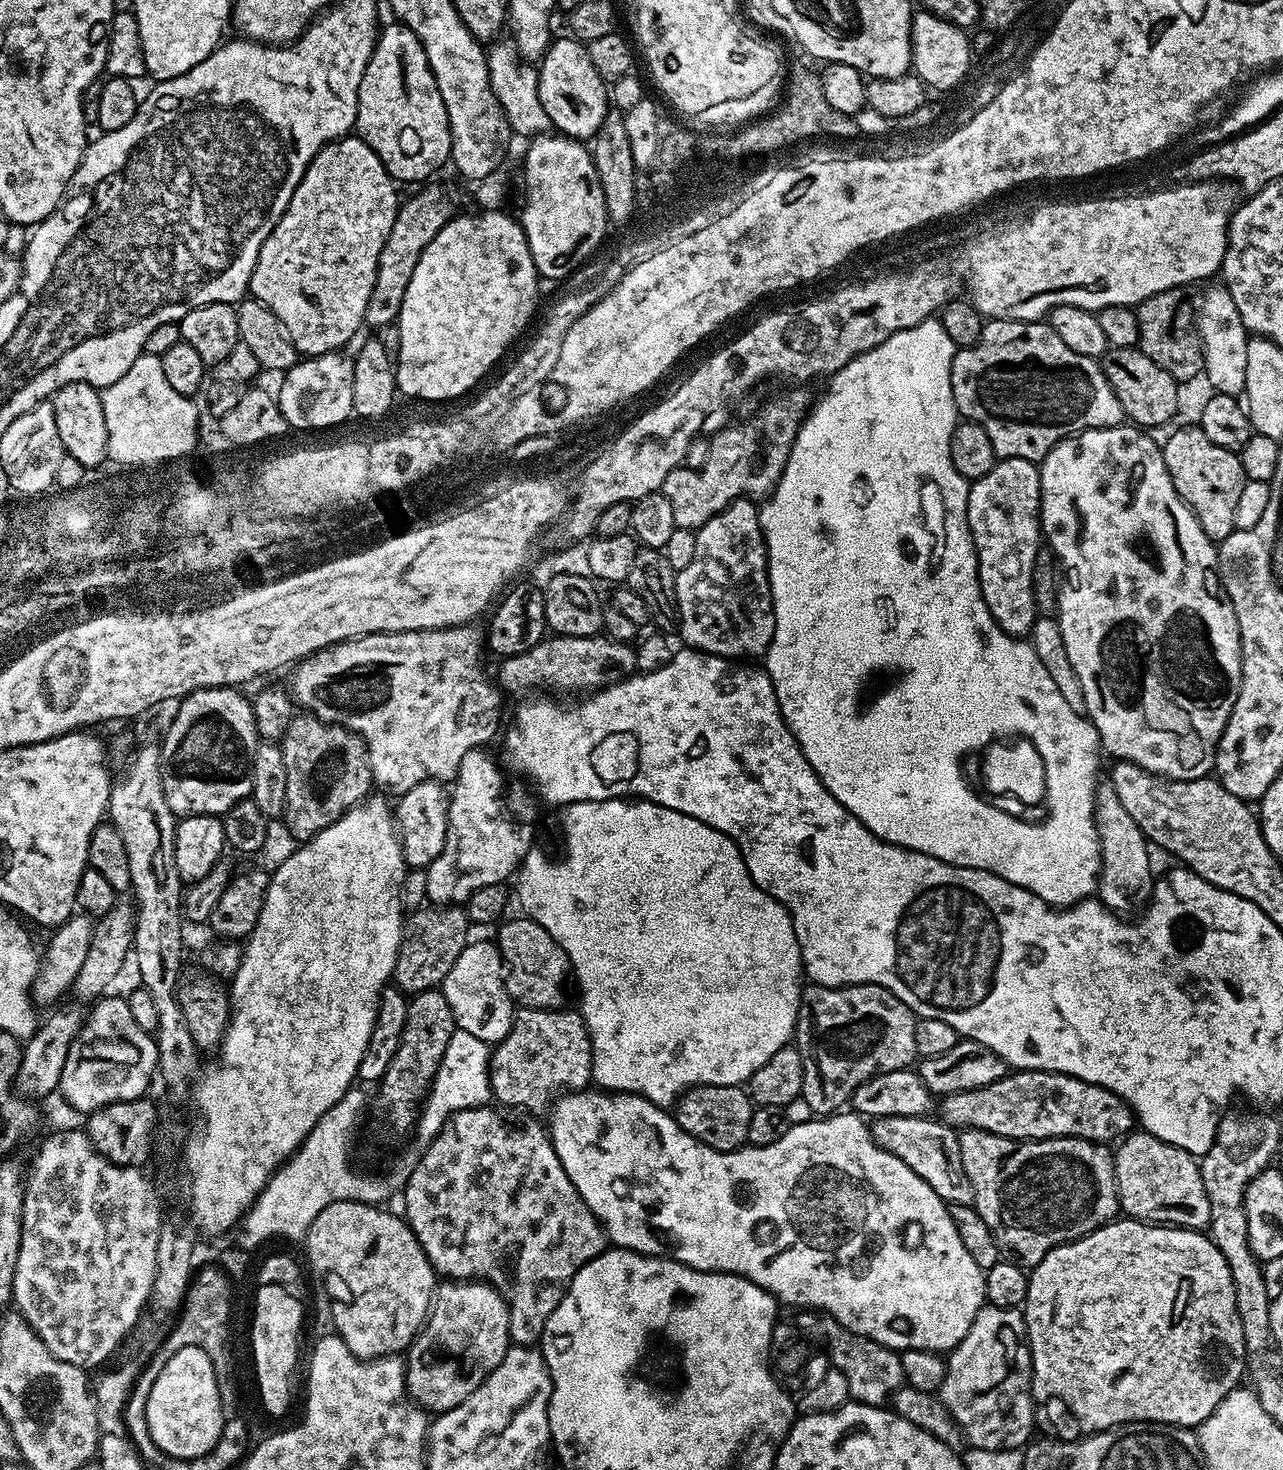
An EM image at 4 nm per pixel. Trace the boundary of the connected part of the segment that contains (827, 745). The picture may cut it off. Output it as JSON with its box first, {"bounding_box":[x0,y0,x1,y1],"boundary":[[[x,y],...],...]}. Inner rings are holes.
{"bounding_box":[759,318,1101,910],"boundary":[[[929,318],[923,320],[918,326],[910,326],[906,330],[896,332],[890,338],[886,338],[886,342],[882,342],[874,350],[870,350],[866,354],[862,354],[858,358],[854,358],[844,368],[839,368],[833,372],[830,379],[827,381],[828,393],[821,398],[820,401],[811,405],[810,411],[804,417],[804,421],[800,424],[798,434],[792,443],[792,449],[788,455],[786,466],[780,475],[780,481],[777,482],[776,488],[771,496],[767,497],[759,505],[760,510],[760,525],[764,531],[764,545],[768,548],[768,589],[772,595],[772,605],[774,606],[774,638],[770,642],[766,653],[766,671],[772,680],[774,686],[774,694],[778,698],[778,706],[780,713],[784,719],[784,725],[794,734],[794,738],[798,742],[798,746],[802,750],[802,754],[810,762],[810,766],[816,771],[817,778],[824,783],[825,790],[834,797],[836,801],[848,812],[854,814],[854,818],[858,818],[858,822],[862,822],[862,826],[866,826],[870,831],[874,832],[880,840],[885,840],[891,844],[898,845],[899,848],[908,848],[912,852],[921,852],[922,854],[930,854],[934,858],[938,858],[942,862],[950,862],[954,866],[962,866],[963,868],[977,868],[978,870],[986,870],[998,874],[1002,878],[1006,878],[1006,882],[1010,882],[1014,886],[1022,886],[1026,890],[1030,890],[1038,898],[1042,898],[1045,902],[1055,906],[1057,909],[1063,910],[1073,904],[1079,904],[1081,900],[1087,900],[1097,891],[1098,881],[1100,878],[1100,838],[1096,829],[1096,794],[1098,791],[1098,783],[1096,784],[1096,771],[1100,768],[1101,753],[1098,749],[1101,747],[1100,735],[1098,730],[1093,726],[1087,715],[1079,716],[1070,710],[1069,703],[1062,698],[1061,691],[1058,690],[1056,683],[1050,678],[1049,671],[1046,670],[1038,654],[1032,648],[1031,643],[1027,639],[1017,638],[1006,634],[998,626],[998,622],[994,622],[994,618],[990,614],[990,610],[986,606],[986,602],[982,598],[982,590],[980,589],[980,579],[978,578],[978,562],[976,561],[976,547],[972,541],[972,535],[968,529],[968,489],[969,481],[962,478],[962,474],[958,474],[958,470],[954,470],[954,462],[950,462],[950,438],[954,434],[958,423],[958,413],[956,411],[956,403],[954,402],[954,394],[952,393],[952,360],[955,358],[958,349],[954,342],[950,342],[950,334],[946,334],[946,330],[942,330],[939,319]],[[890,666],[891,668],[899,668],[903,671],[903,679],[891,691],[882,694],[872,703],[872,709],[866,711],[854,710],[854,701],[857,699],[857,693],[862,683],[862,678],[865,677],[870,670],[875,668],[883,668]],[[1020,737],[1028,740],[1038,750],[1040,757],[1048,756],[1048,766],[1044,769],[1044,776],[1052,776],[1052,806],[1046,810],[1046,815],[1040,823],[1032,823],[1030,821],[1016,820],[1010,814],[1003,813],[1002,810],[996,809],[989,803],[983,795],[968,796],[968,792],[964,792],[964,788],[960,788],[960,780],[956,780],[956,760],[964,758],[964,748],[976,748],[976,744],[981,744],[984,747],[984,740],[994,740],[994,738],[1016,738]]]}

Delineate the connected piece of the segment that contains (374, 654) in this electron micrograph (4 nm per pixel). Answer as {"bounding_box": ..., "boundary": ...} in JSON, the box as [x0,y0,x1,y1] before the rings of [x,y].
{"bounding_box":[290,623,502,794],"boundary":[[[471,623],[459,624],[453,628],[431,628],[430,630],[410,630],[409,632],[375,632],[369,636],[357,636],[355,640],[343,640],[340,644],[334,644],[331,648],[323,648],[320,652],[315,652],[313,656],[309,656],[307,660],[301,660],[291,669],[292,672],[292,688],[290,687],[291,699],[295,701],[297,705],[300,704],[305,713],[311,714],[319,718],[319,720],[324,720],[327,724],[340,724],[343,728],[349,728],[355,736],[360,737],[364,741],[364,746],[366,748],[366,754],[368,755],[368,766],[372,771],[372,783],[377,789],[380,788],[393,788],[396,794],[410,790],[414,786],[418,786],[418,782],[426,782],[427,780],[438,780],[441,782],[452,782],[456,779],[456,772],[460,768],[460,763],[462,762],[462,757],[465,754],[470,754],[470,750],[479,748],[481,746],[488,746],[488,743],[492,739],[497,739],[498,733],[502,728],[502,720],[500,724],[500,696],[502,697],[502,692],[495,683],[492,684],[488,681],[488,676],[484,673],[484,660],[480,657],[480,648],[482,652],[482,632],[480,632]]]}

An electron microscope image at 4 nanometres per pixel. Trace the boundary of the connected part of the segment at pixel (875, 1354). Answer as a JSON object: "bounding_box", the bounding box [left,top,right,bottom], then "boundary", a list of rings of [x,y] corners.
{"bounding_box":[820,1315,906,1408],"boundary":[[[825,1315],[823,1319],[820,1328],[828,1339],[831,1367],[842,1370],[849,1397],[857,1404],[869,1404],[875,1408],[887,1405],[892,1395],[906,1384],[900,1352],[894,1348],[887,1348],[885,1344],[874,1342],[862,1334],[854,1334],[849,1328],[843,1328],[833,1316]]]}

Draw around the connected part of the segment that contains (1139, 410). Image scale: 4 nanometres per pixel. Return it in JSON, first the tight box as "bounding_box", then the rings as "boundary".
{"bounding_box":[1098,347,1181,430],"boundary":[[[1139,347],[1109,348],[1098,363],[1106,382],[1110,382],[1125,417],[1133,425],[1144,430],[1153,430],[1152,428],[1166,423],[1175,414],[1176,407],[1180,404],[1181,385],[1170,374],[1166,374],[1166,370],[1158,366],[1158,362],[1150,362],[1150,358],[1146,358]]]}

